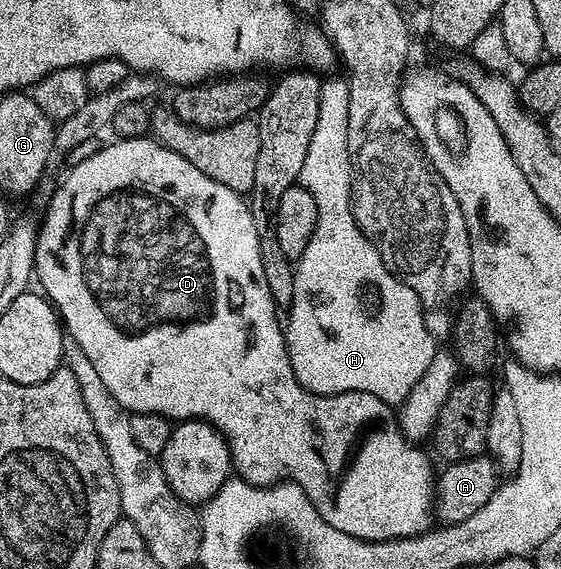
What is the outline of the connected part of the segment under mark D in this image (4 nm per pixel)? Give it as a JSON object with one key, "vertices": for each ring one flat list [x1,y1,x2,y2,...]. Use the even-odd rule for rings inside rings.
{"vertices":[[149,136,143,138,122,138,120,140,113,140,110,146,102,145,95,152,95,156,87,156,87,160,83,160,83,164,72,167,61,180,61,186,59,182,59,185,53,191,52,198,48,199,46,206,49,207,45,210,45,219,40,219,39,222,37,243,35,244,35,260,33,261,35,278,36,281,41,281,42,287,40,286,40,289,45,297,53,303,67,334,73,337,75,343,79,344,83,352,87,354,87,359,91,360,92,367,99,372,99,377,106,384,108,391,115,396,116,400,119,400,119,404,125,410,134,414,158,414,170,420,204,420,210,422,224,436,225,443,229,445,229,457,236,477,242,478,245,482,250,482,252,486,273,486,276,482,286,480,299,484,299,488,303,488,303,492,307,492,311,504,315,504,319,516,323,516,323,520,327,520,327,524,331,524,331,528,339,528,339,532,356,534,364,542,390,542,393,538,416,538,418,534,424,534,426,530,430,529,431,523,435,518,434,511,431,509,431,503,435,498,435,470,433,474,433,466,429,463,428,456,420,450,421,446,416,441,409,441,406,438,398,425,398,415,395,413,394,407,390,403,379,400,379,396,375,396,371,392,355,392,352,390,342,394,316,394,299,384,299,380,291,368,291,360,285,347,285,332,282,319,277,319,279,307,274,302,271,296,271,288,267,288,267,280,263,276,263,260,259,260,259,236,255,236,255,220,251,220,249,203,242,195,231,192,231,188,223,188,223,184,219,184,219,180,211,180,211,176,203,176,203,172,199,172,199,168,193,167,186,158,179,156,179,152,171,152,168,148,161,145,160,142],[360,438,361,458,357,458,352,462,349,457,356,452,357,441]]}

